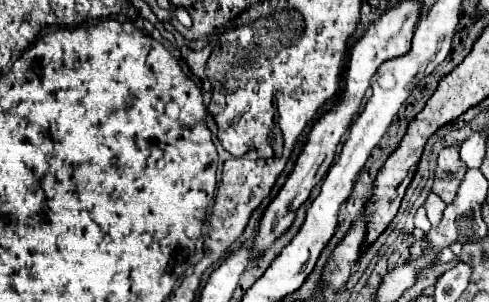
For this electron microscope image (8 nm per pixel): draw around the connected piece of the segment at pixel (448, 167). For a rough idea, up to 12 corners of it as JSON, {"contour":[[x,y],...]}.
{"contour":[[460,144],[444,146],[432,192],[446,204],[456,198],[468,170]]}

